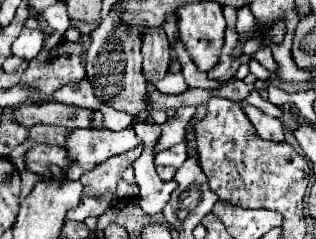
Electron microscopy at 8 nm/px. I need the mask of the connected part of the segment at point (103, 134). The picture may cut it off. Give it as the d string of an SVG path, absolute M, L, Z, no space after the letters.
M73 129L65 139L65 151L73 159L67 179L79 179L105 159L137 147L139 140L133 129L119 133L107 129Z

